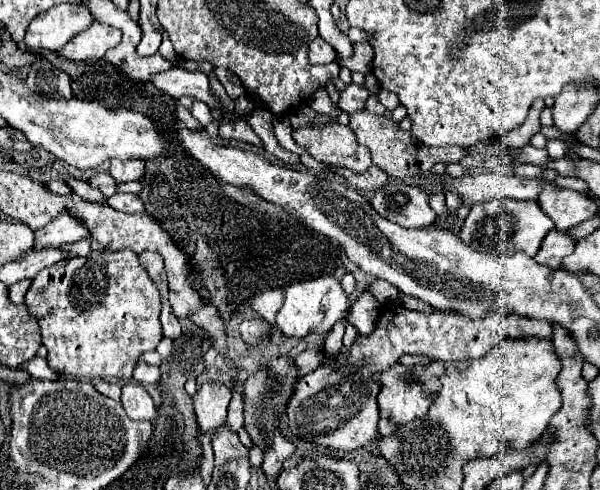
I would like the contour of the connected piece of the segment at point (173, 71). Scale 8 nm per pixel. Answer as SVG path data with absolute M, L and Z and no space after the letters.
M171 67L169 71L155 75L151 81L157 89L169 93L171 97L181 97L181 95L189 95L195 99L201 99L203 103L207 103L211 109L221 109L221 101L211 93L211 85L205 73L201 71L187 71L181 67Z

